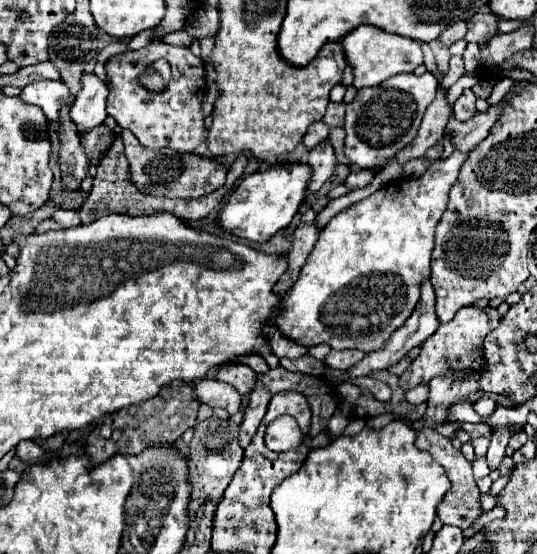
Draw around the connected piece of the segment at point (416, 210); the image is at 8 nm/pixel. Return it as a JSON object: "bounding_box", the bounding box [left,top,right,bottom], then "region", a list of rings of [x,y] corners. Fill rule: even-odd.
{"bounding_box":[275,151,469,353],"region":[[[453,151],[447,159],[437,159],[417,179],[401,179],[391,183],[367,199],[343,209],[321,231],[307,263],[301,267],[297,283],[283,301],[283,311],[275,317],[275,325],[285,337],[301,345],[327,343],[333,349],[359,349],[371,353],[383,349],[391,333],[405,325],[407,317],[419,303],[419,285],[431,277],[431,253],[435,247],[435,227],[443,217],[449,201],[449,189],[457,181],[459,169],[469,153]]]}

